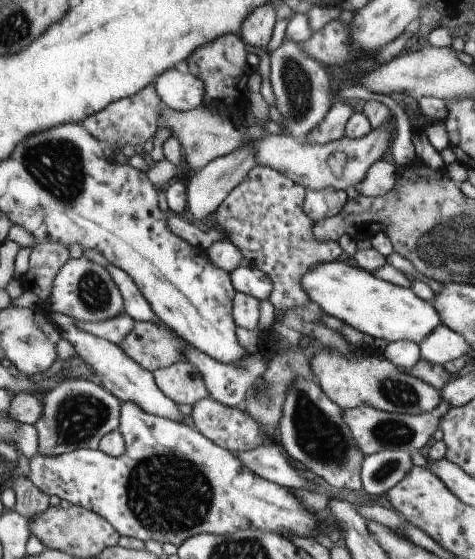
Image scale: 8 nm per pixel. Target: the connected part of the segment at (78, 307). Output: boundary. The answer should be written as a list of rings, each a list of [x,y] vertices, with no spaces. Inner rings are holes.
[[[82,256],[78,259],[69,258],[61,266],[54,276],[50,295],[44,306],[53,313],[70,316],[79,323],[103,322],[124,312],[121,295],[105,267]]]

